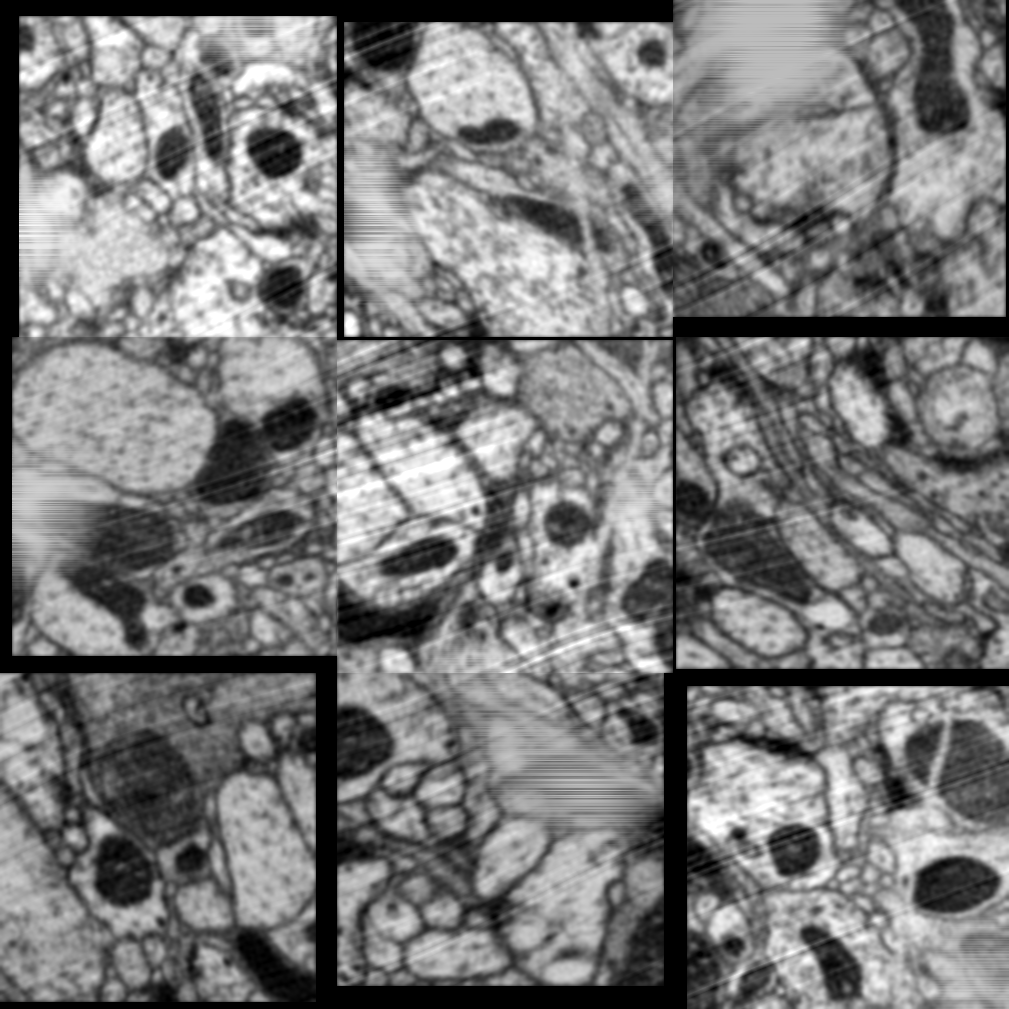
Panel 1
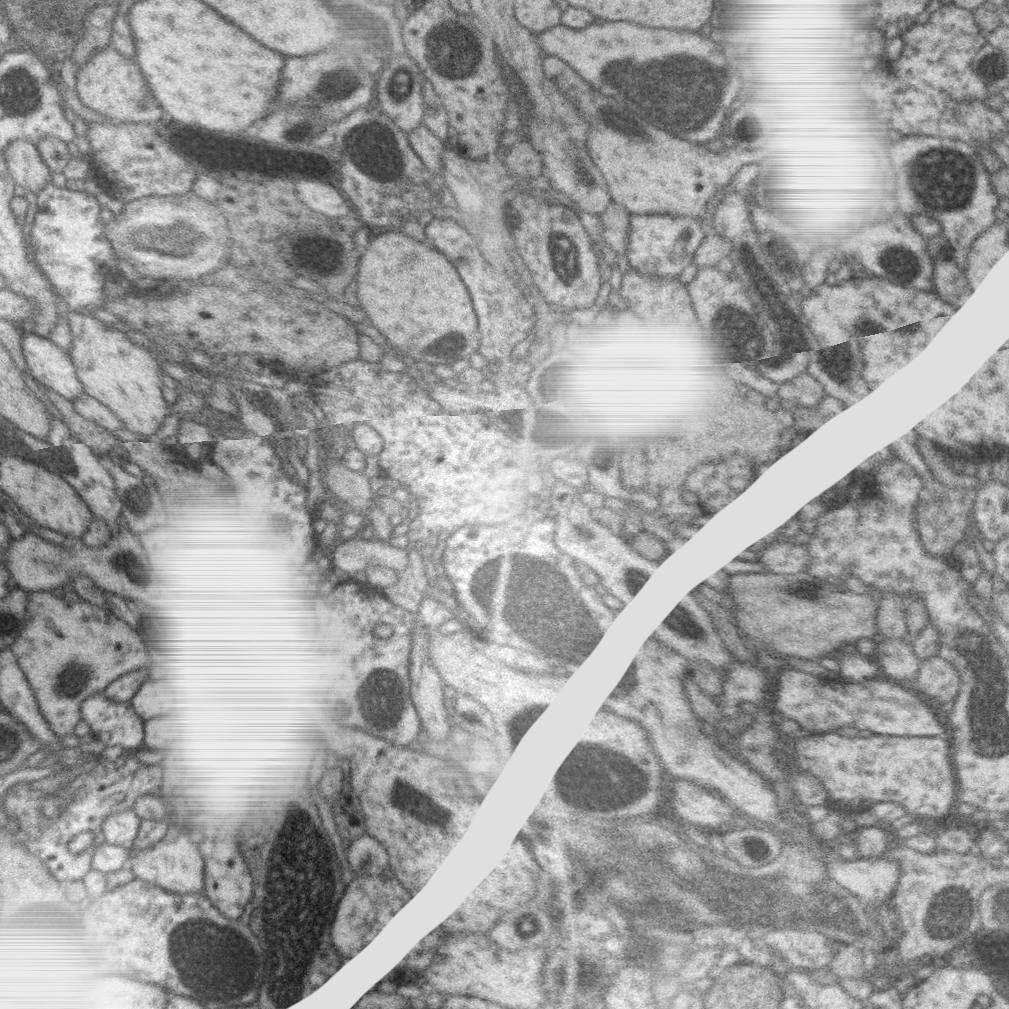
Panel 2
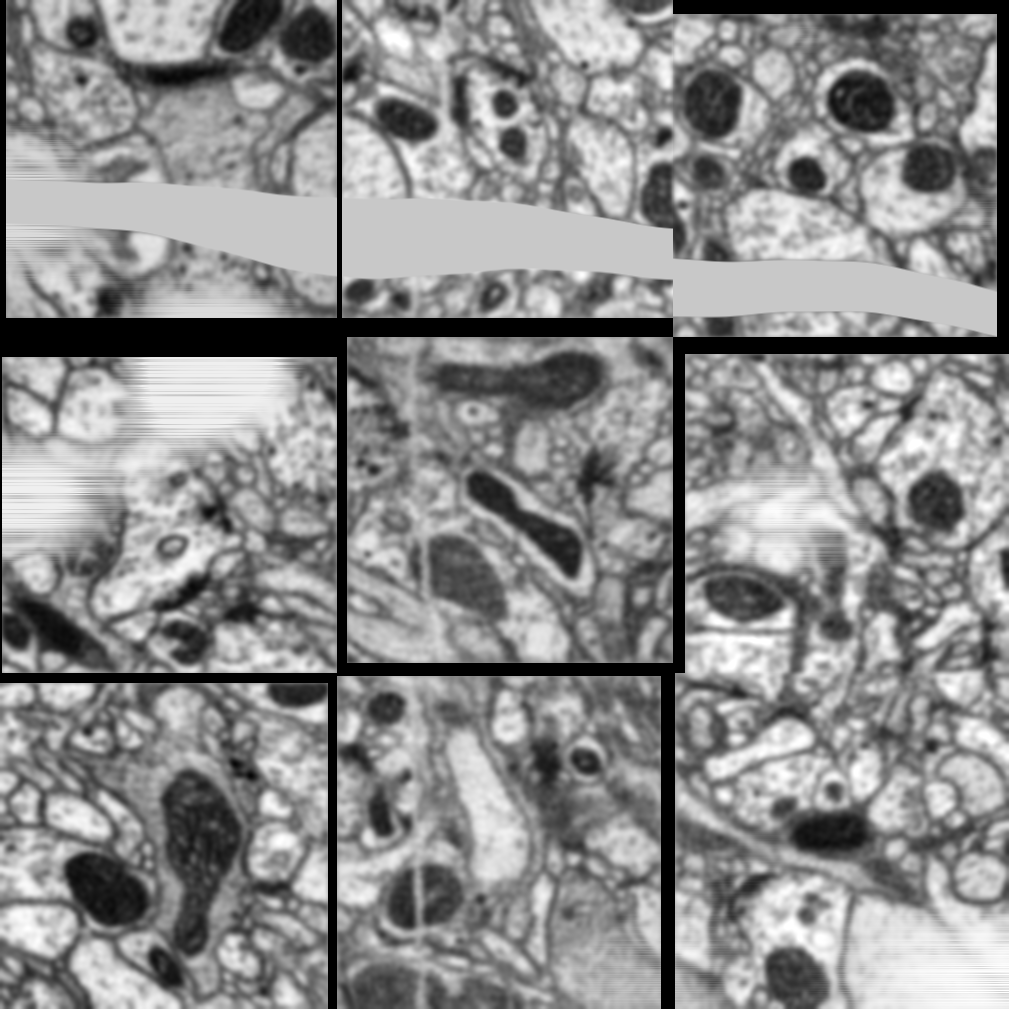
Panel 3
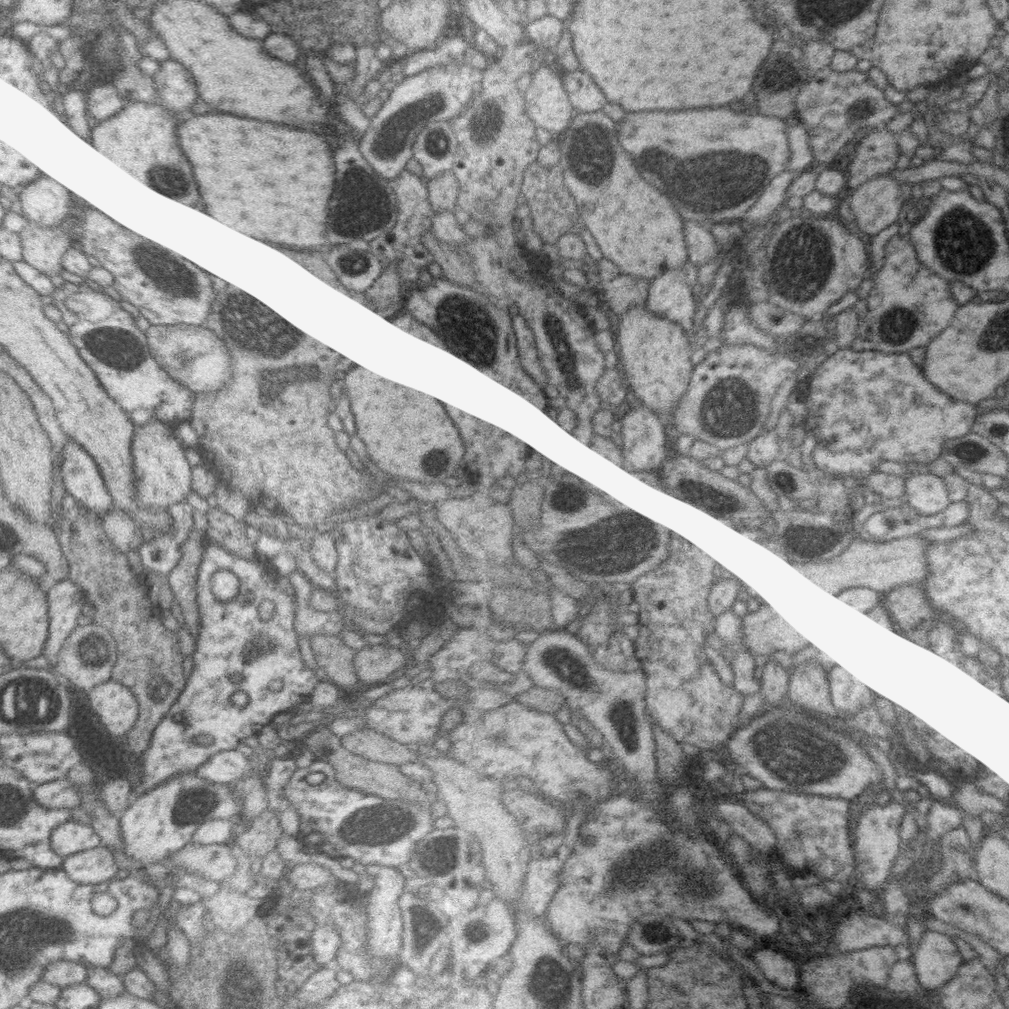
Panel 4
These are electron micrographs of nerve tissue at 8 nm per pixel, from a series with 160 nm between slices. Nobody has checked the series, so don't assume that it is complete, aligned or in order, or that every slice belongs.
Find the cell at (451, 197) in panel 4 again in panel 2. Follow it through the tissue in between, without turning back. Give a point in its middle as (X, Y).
(427, 147)

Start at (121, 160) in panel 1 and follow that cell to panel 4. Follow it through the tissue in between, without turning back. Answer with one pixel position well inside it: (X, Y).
(657, 359)

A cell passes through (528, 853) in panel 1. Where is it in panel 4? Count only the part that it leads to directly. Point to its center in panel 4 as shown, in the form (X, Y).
(160, 822)

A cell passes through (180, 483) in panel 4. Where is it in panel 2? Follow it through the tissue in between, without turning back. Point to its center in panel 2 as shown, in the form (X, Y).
(113, 371)

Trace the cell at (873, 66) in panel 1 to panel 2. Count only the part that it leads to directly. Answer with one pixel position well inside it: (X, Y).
(940, 681)

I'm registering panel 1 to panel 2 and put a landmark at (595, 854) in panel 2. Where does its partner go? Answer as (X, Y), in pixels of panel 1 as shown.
(930, 946)

